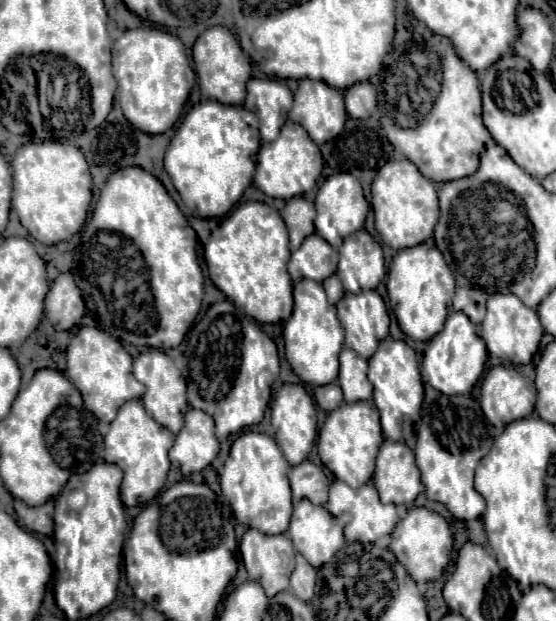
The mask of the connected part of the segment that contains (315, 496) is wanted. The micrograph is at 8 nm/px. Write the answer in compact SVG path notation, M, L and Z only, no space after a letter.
M304 461L302 465L292 467L288 479L294 499L310 499L314 505L324 505L328 501L330 481L318 465Z

